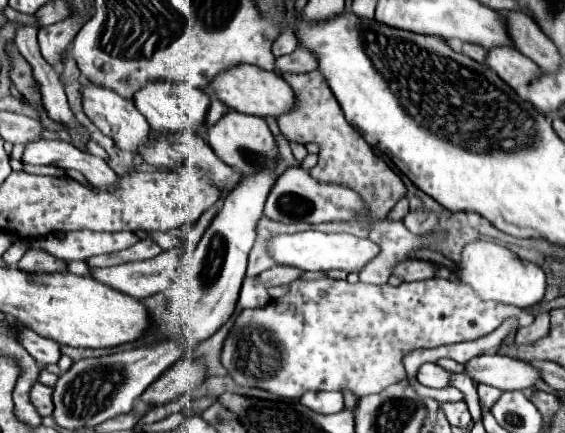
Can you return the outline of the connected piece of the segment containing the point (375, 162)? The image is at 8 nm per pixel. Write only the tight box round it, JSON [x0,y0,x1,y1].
[278,71,406,221]

